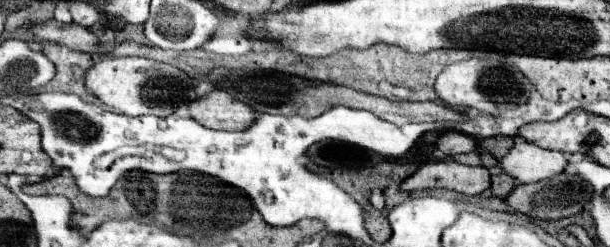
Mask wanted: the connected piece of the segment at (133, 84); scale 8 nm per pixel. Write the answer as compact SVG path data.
M103 58L99 60L85 78L85 86L107 106L113 106L115 112L127 116L157 114L163 116L169 110L175 110L183 104L189 104L197 98L193 88L193 78L183 70L147 60L147 58Z

